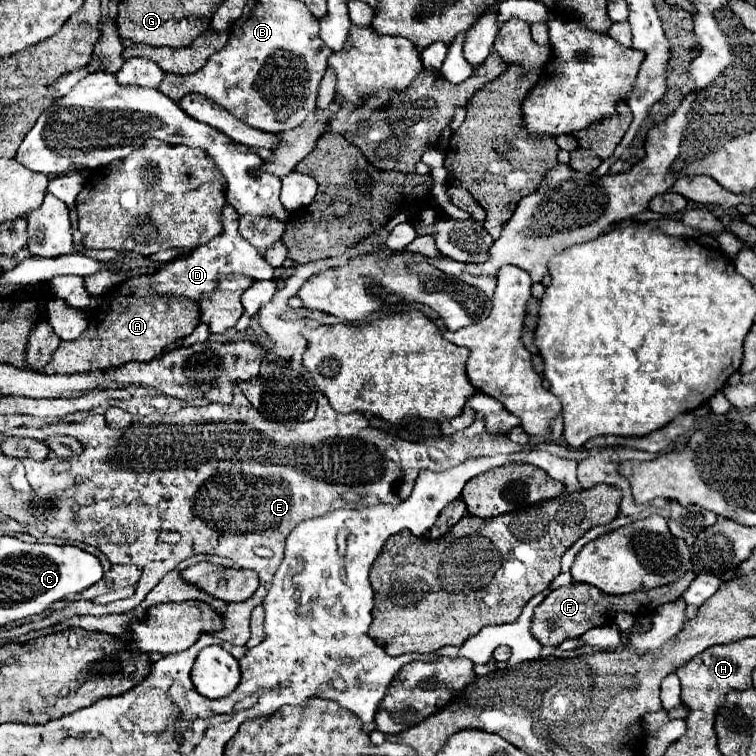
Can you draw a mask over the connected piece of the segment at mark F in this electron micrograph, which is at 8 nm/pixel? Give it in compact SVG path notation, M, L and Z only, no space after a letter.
M686 573L678 581L666 585L666 587L654 587L648 591L636 591L636 593L628 593L628 595L608 595L586 583L572 583L568 587L558 587L558 589L550 591L550 595L534 609L532 635L542 645L560 645L566 639L580 637L582 633L586 633L592 627L612 623L614 615L620 611L632 613L636 617L652 615L660 605L676 601L688 589L692 579L694 579L694 573Z

